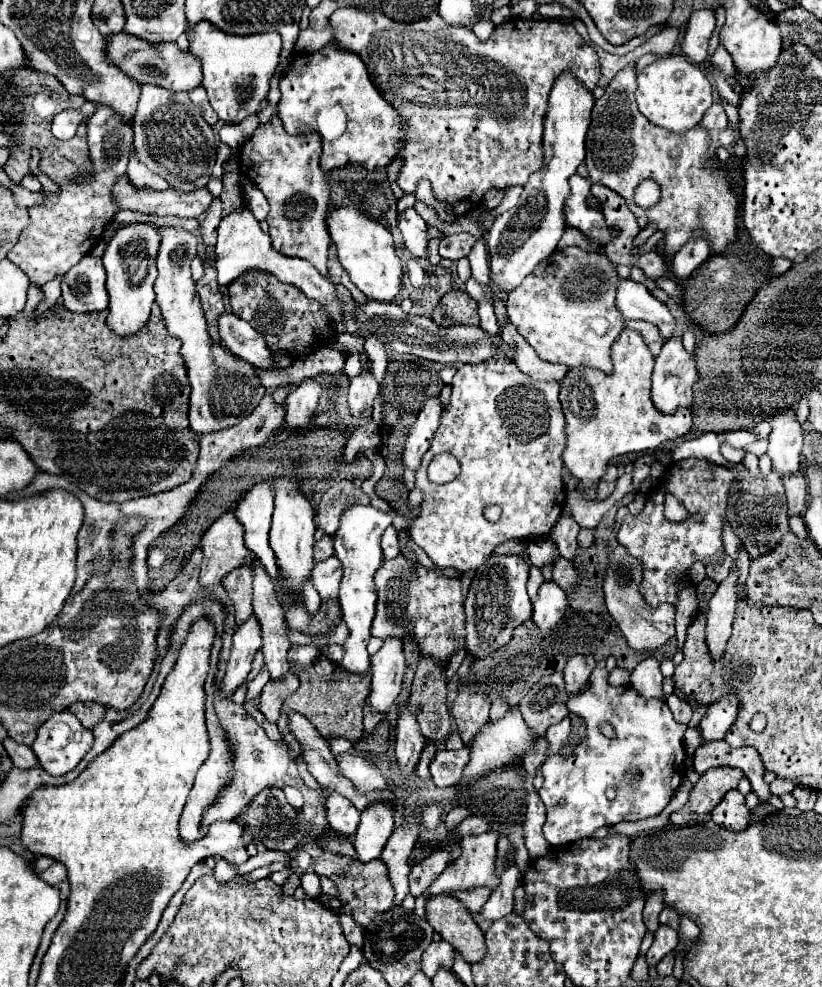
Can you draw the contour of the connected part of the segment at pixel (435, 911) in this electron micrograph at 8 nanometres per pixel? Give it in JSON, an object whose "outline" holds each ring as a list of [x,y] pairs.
{"outline":[[[455,896],[427,898],[427,920],[455,950],[461,952],[467,964],[477,964],[485,958],[485,936],[471,912]]]}

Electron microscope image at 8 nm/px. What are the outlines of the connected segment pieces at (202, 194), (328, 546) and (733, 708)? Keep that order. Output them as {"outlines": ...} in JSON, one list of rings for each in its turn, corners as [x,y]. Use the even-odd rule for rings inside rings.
{"outlines":[[[[125,174],[113,184],[113,196],[115,204],[121,210],[135,210],[153,216],[179,216],[179,218],[197,218],[213,200],[207,188],[195,190],[191,194],[173,188],[165,192],[137,188],[129,182]]],[[[323,536],[321,542],[315,544],[315,562],[321,562],[325,558],[333,556],[333,538],[331,536]]],[[[727,696],[723,700],[717,700],[715,704],[711,704],[703,716],[703,720],[699,722],[699,732],[703,742],[709,740],[723,740],[727,728],[735,722],[737,716],[737,700],[735,696]]]]}

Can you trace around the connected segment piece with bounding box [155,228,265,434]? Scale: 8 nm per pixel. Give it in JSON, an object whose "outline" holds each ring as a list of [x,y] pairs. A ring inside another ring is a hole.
{"outline":[[[159,228],[161,246],[157,256],[159,276],[155,280],[155,296],[163,314],[165,328],[171,336],[181,340],[181,358],[185,362],[191,400],[189,400],[189,424],[195,434],[217,432],[239,424],[265,396],[265,386],[257,374],[257,368],[243,358],[231,354],[221,342],[215,342],[207,332],[207,320],[201,308],[195,282],[191,278],[189,264],[197,254],[199,238],[187,230]]]}

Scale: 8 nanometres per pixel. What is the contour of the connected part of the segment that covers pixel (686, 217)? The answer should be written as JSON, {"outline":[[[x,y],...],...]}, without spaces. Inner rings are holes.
{"outline":[[[631,64],[631,68],[619,72],[605,94],[595,100],[585,156],[589,178],[621,194],[637,218],[647,218],[657,224],[657,230],[665,234],[661,240],[665,260],[671,260],[689,240],[697,238],[707,240],[711,252],[719,254],[737,240],[737,194],[731,188],[727,170],[715,162],[709,152],[711,134],[703,126],[677,134],[651,124],[637,110],[635,78],[635,66]],[[675,148],[679,150],[677,158],[671,156]],[[645,178],[661,186],[661,200],[649,210],[641,210],[633,204],[633,190]]]}

